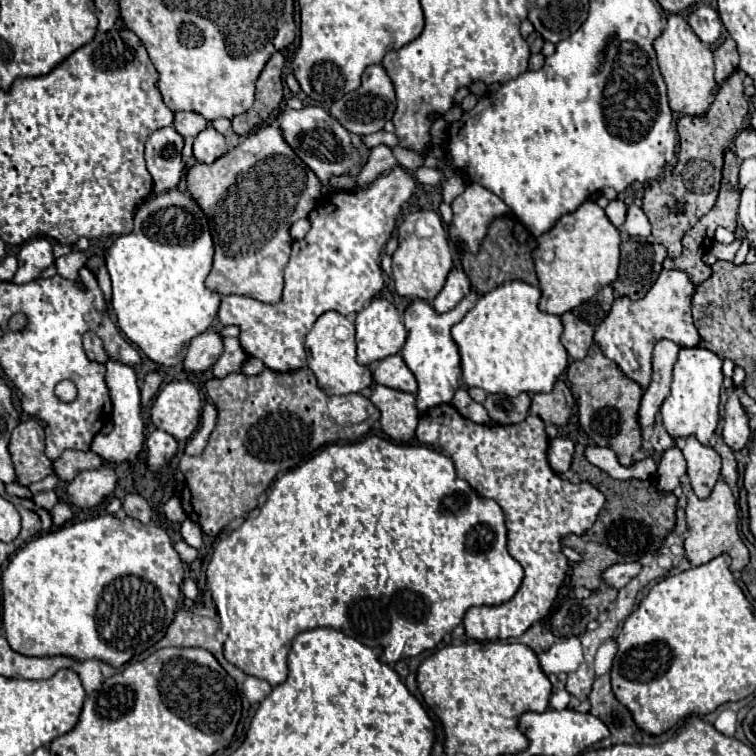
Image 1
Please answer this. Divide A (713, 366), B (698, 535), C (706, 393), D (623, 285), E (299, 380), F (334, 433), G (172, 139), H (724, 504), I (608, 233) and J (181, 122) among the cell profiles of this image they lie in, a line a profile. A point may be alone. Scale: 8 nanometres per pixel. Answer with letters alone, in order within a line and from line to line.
A C
B H
D
E F
G
I
J

